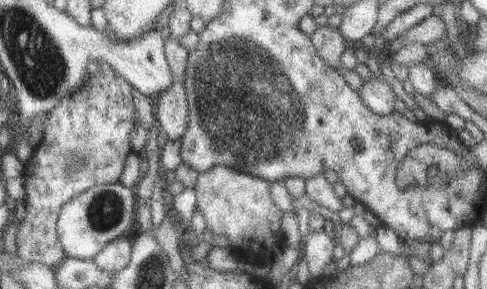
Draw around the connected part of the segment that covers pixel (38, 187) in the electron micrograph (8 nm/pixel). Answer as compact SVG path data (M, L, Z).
M97 63L97 72L87 76L79 89L59 100L46 114L41 143L24 163L22 171L25 195L24 214L16 227L16 255L23 263L37 262L55 269L65 258L56 234L59 210L72 197L94 185L118 183L125 157L130 153L129 138L136 127L131 86L107 64Z

